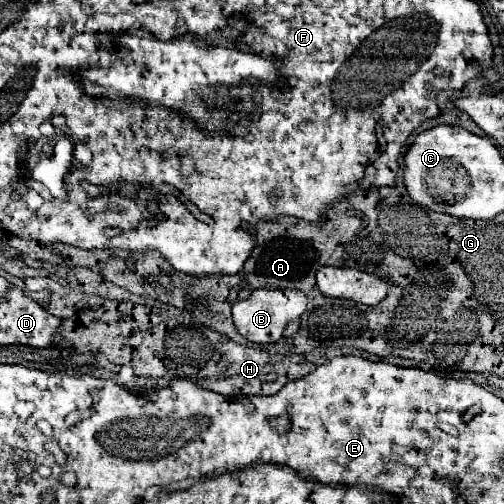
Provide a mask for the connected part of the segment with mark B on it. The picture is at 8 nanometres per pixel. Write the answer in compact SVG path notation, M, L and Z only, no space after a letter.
M260 288L254 290L250 298L236 302L232 306L232 316L234 316L234 324L236 330L250 342L254 344L274 344L282 338L284 326L294 320L300 318L306 310L308 298L302 290L268 290L268 288Z

